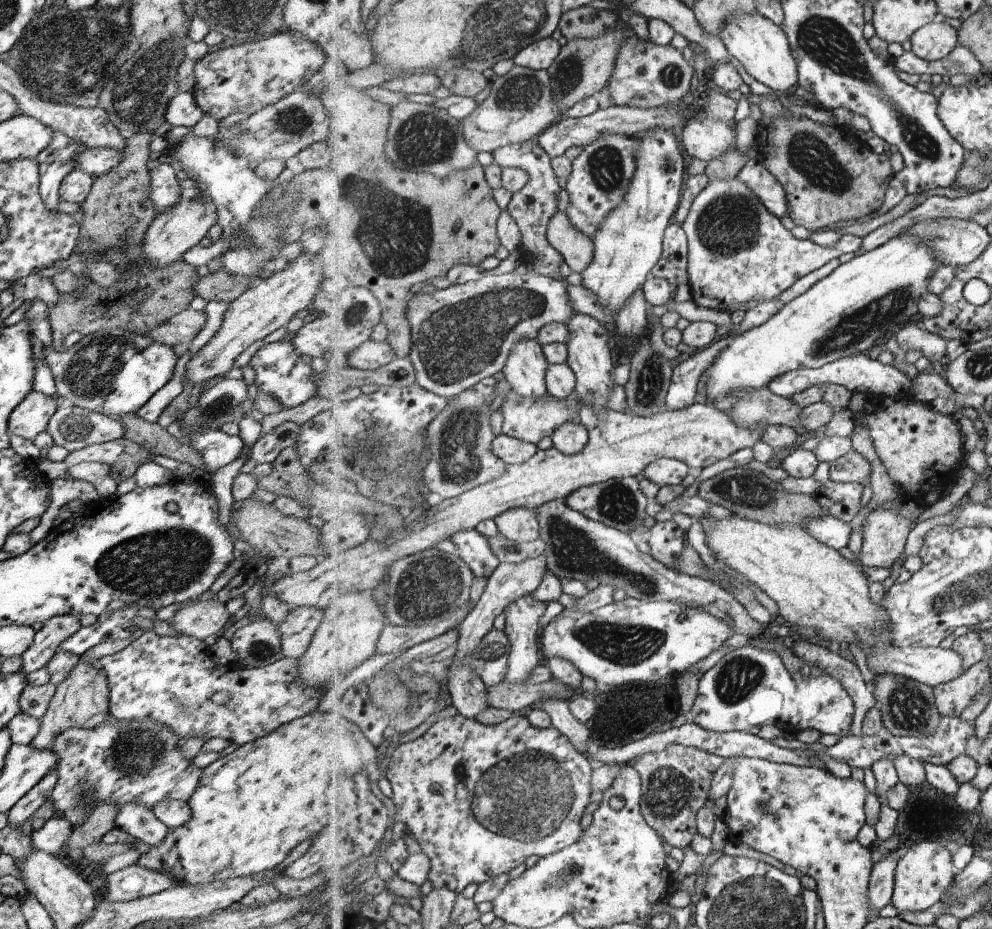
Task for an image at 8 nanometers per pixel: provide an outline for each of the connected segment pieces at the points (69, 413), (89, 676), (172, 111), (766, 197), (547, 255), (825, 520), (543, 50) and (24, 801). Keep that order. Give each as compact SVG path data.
M62 406L49 418L44 430L54 445L72 453L93 443L123 437L122 424L103 413L73 406Z
M81 653L67 676L64 676L63 680L56 684L48 707L40 718L39 732L30 742L32 747L51 749L53 737L57 736L58 732L73 726L78 729L92 729L109 719L106 674L102 668L94 668L86 660L87 656Z
M176 92L175 96L167 101L163 118L172 126L191 128L203 115L191 92Z
M751 158L738 176L764 200L767 208L779 218L790 214L788 194L780 180L758 158Z
M531 139L524 143L505 145L493 152L493 160L504 167L518 167L525 169L530 176L527 186L512 195L508 211L518 222L522 232L522 244L527 250L527 258L530 264L534 265L531 270L534 273L557 277L557 272L564 256L559 252L548 239L548 226L551 217L559 211L557 209L557 192L559 192L558 174L552 165L552 157L540 145L537 139Z
M829 514L812 518L808 523L804 524L804 527L819 542L835 550L845 548L849 544L849 538L851 538L849 523Z
M544 38L519 51L515 57L517 65L535 70L548 70L557 60L561 44L555 38Z
M56 768L49 774L46 774L33 788L30 788L13 806L11 806L6 812L6 826L22 826L23 822L50 798L55 783Z

